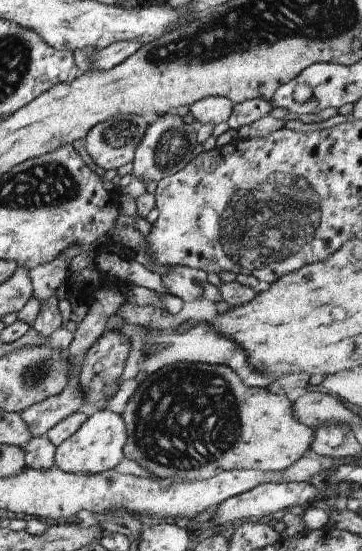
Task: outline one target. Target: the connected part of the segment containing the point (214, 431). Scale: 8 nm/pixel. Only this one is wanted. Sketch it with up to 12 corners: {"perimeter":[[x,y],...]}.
{"perimeter":[[226,365],[145,375],[125,457],[162,479],[283,470],[313,429]]}

